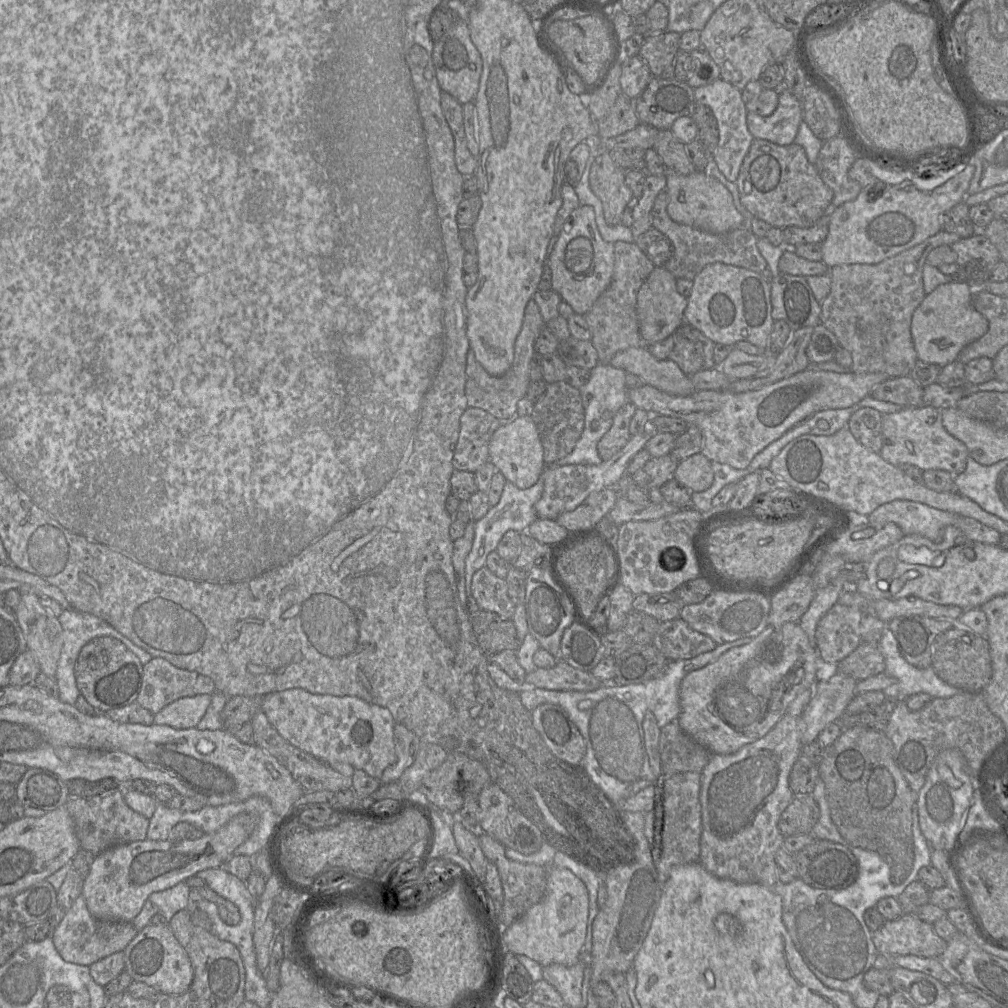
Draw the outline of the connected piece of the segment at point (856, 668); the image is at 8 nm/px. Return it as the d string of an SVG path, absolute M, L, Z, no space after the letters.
M864 642L838 662L837 666L840 673L858 681L885 672L885 661L879 644Z

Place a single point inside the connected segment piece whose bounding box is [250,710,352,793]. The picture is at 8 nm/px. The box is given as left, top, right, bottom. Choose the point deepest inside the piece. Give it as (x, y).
(313, 774)

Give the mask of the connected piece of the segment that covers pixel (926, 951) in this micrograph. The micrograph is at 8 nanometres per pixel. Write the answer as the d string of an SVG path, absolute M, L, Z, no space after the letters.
M913 914L885 921L882 927L872 932L872 941L877 952L886 956L939 957L947 947L947 942L934 931L933 924Z

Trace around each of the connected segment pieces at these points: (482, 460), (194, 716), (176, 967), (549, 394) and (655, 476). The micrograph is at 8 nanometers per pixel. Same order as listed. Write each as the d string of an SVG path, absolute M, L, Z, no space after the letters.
M468 407L460 418L459 437L452 465L455 470L474 473L489 461L489 443L503 421L488 412Z
M210 694L179 698L154 714L153 724L170 726L174 729L195 728L211 701Z
M148 924L132 938L122 951L124 970L133 981L143 982L159 993L180 995L193 980L191 960L167 924Z
M564 381L547 384L545 394L534 404L531 415L543 447L545 465L569 455L582 435L585 426L585 409L579 389Z
M670 454L650 458L648 462L632 475L635 483L645 489L659 489L667 481L674 479L674 473L679 462Z

